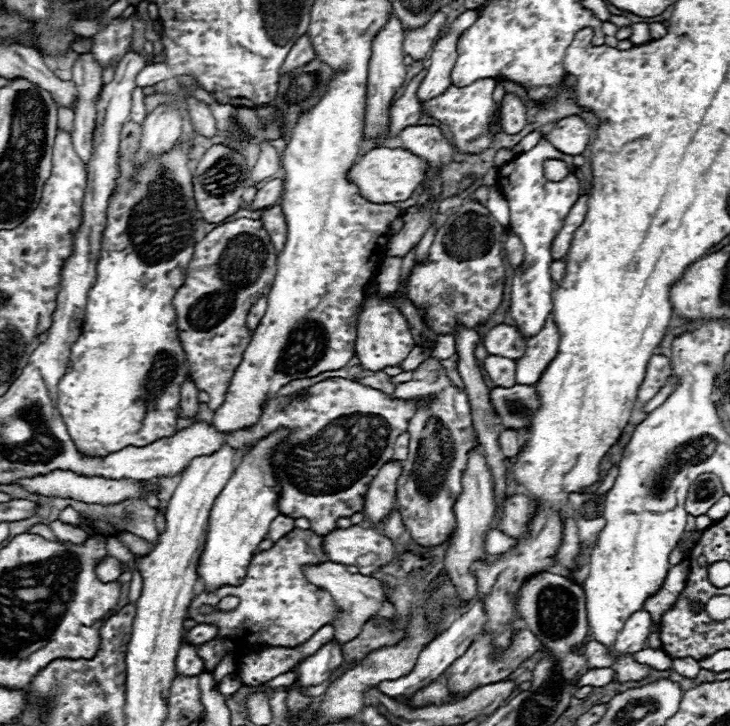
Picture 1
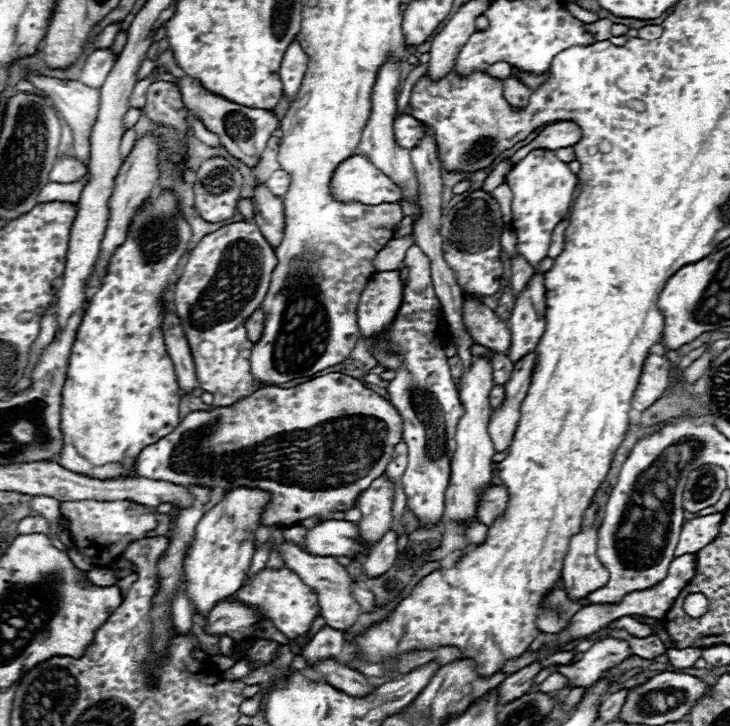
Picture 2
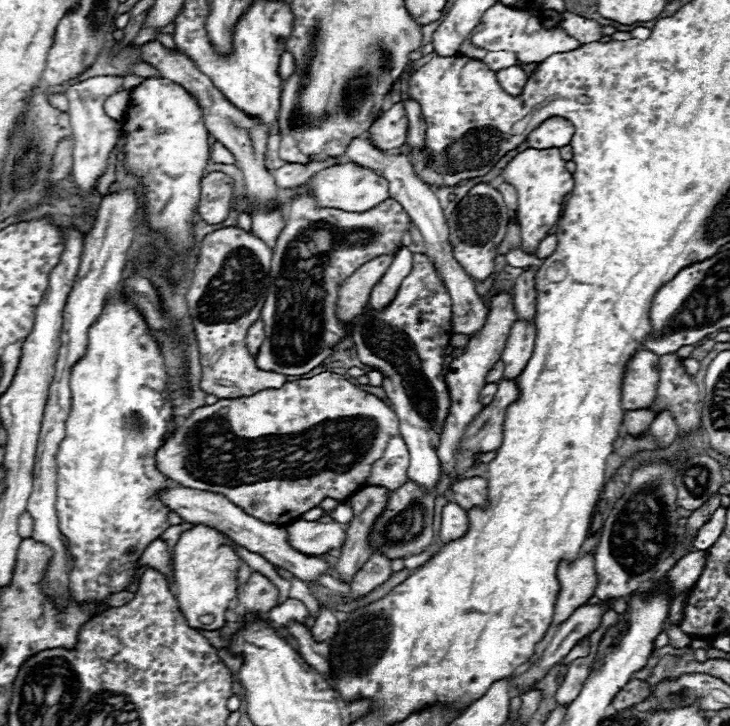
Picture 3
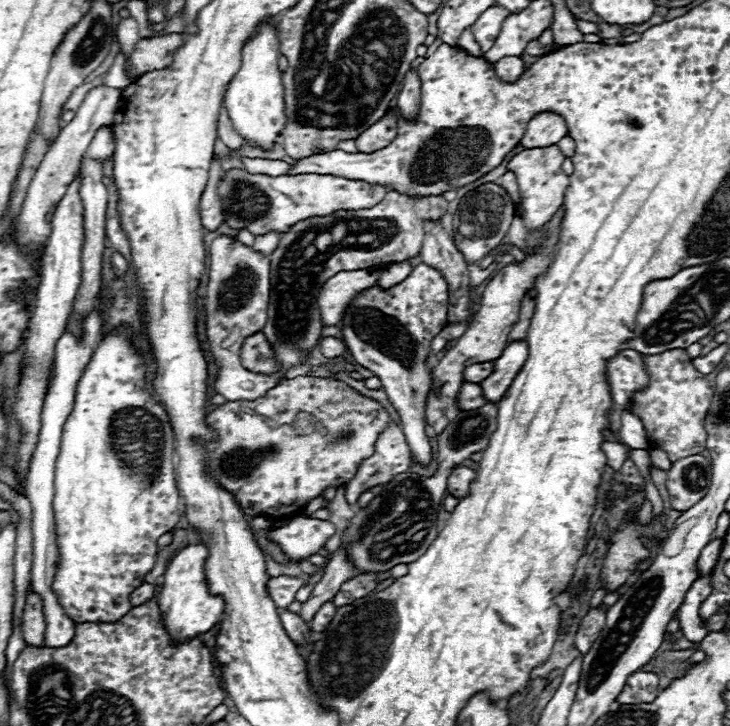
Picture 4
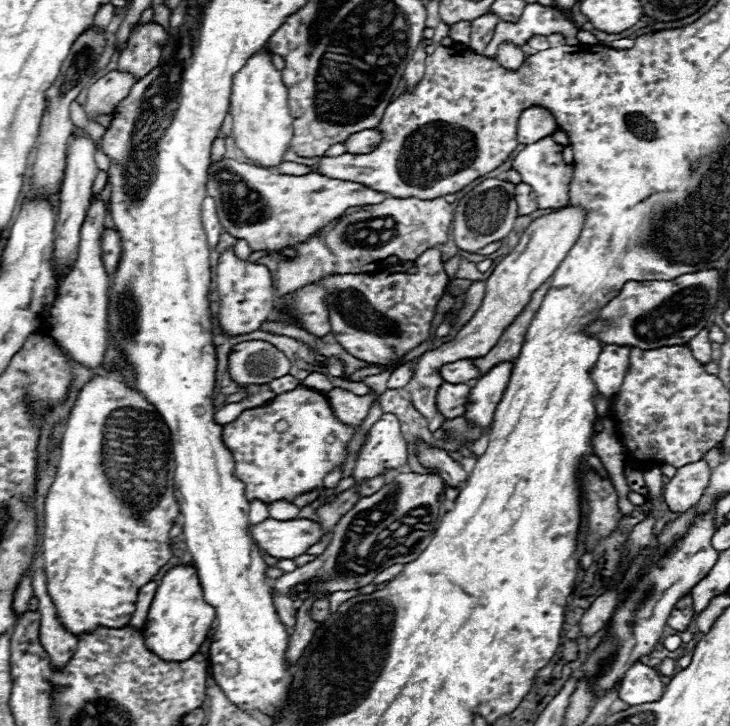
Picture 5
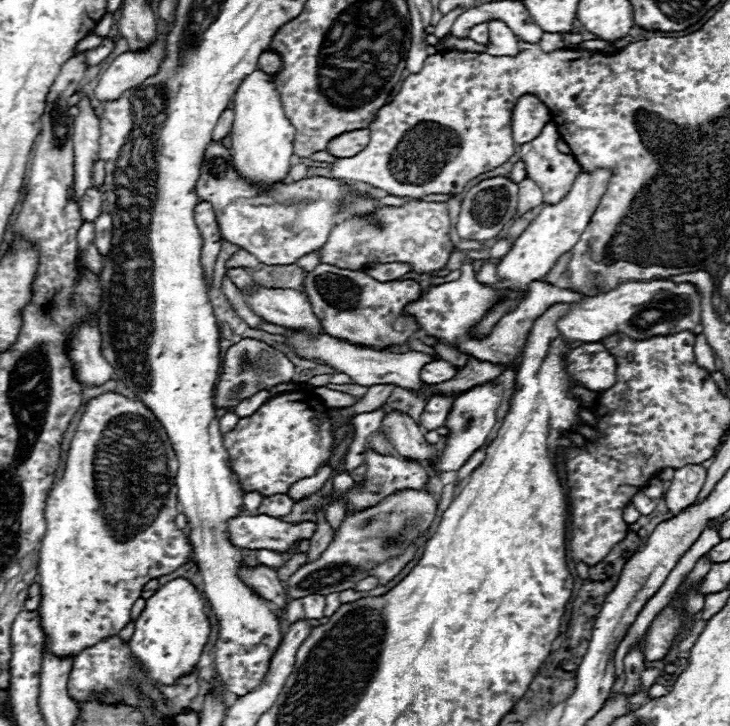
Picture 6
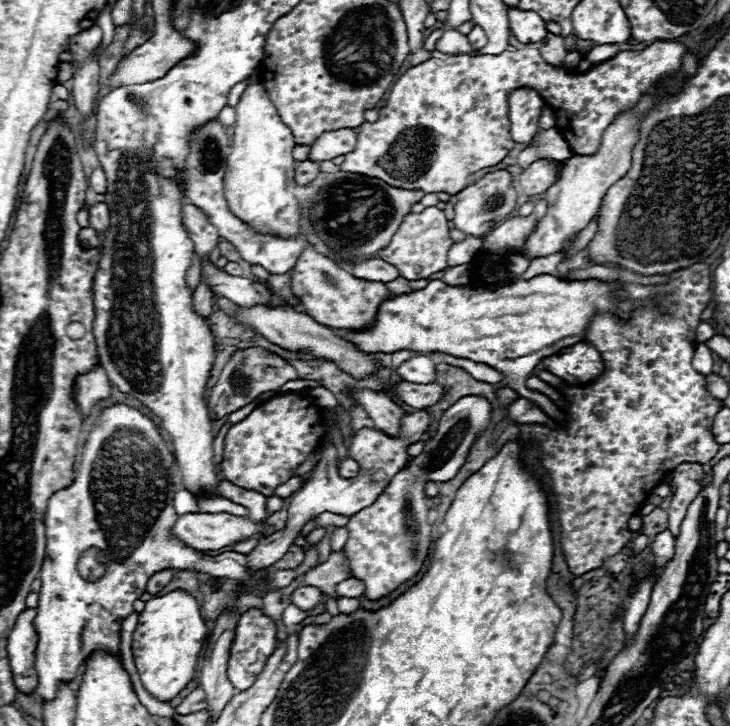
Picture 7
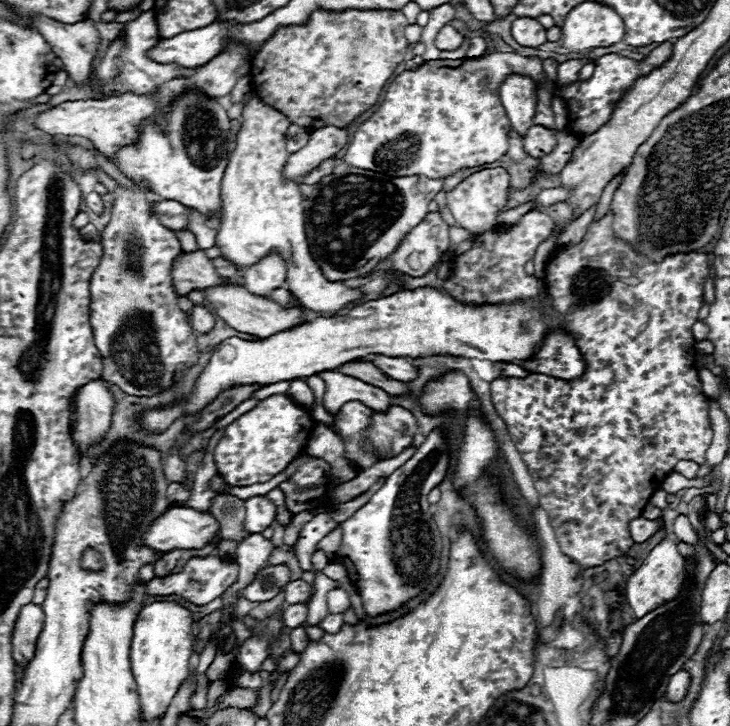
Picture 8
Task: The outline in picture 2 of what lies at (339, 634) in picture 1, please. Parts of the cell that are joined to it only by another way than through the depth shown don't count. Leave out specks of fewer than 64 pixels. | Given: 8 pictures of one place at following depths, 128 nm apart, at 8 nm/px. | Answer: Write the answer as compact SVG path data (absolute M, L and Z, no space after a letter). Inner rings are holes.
M282 542L280 548L278 548L282 560L284 560L284 566L290 568L292 572L296 572L300 576L300 580L310 586L316 594L318 594L318 600L320 600L320 614L324 616L326 624L332 626L332 628L338 628L338 630L346 630L354 624L354 620L358 618L358 602L352 600L350 596L350 576L348 572L344 570L344 566L340 566L336 562L336 558L332 556L312 556L308 552L304 552L302 548L298 548L296 544L292 542Z

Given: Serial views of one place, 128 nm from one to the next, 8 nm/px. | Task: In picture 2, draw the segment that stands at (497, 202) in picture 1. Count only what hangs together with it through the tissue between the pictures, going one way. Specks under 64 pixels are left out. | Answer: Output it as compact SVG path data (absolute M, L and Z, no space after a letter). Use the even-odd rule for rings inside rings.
M500 184L498 188L492 190L492 196L498 200L500 204L500 212L506 224L512 222L512 190L508 188L508 184Z

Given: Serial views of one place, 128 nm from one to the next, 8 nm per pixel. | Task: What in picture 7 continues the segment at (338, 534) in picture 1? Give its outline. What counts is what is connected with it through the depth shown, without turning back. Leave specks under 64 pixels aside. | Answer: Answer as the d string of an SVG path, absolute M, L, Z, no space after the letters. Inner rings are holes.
M228 512L218 514L184 514L176 518L172 534L186 546L204 552L218 550L222 546L240 542L250 536L270 536L274 530L268 524L254 524L248 518L232 516ZM322 512L320 520L316 526L345 526L349 521L349 517L334 512Z

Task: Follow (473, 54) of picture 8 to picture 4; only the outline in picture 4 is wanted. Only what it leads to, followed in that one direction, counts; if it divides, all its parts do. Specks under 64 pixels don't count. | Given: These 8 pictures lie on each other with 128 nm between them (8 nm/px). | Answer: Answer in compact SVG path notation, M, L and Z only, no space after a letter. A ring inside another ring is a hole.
M492 6L492 8L488 8L486 12L480 14L480 20L476 20L476 24L472 24L470 30L474 34L474 40L480 44L482 54L492 48L506 16L508 16L508 12L504 8Z

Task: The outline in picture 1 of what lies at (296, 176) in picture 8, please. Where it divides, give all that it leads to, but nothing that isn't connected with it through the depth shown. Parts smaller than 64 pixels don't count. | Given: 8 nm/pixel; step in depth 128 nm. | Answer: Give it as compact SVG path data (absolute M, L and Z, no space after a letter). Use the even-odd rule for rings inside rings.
M408 126L398 134L402 148L428 160L434 168L442 168L452 160L454 148L436 126Z

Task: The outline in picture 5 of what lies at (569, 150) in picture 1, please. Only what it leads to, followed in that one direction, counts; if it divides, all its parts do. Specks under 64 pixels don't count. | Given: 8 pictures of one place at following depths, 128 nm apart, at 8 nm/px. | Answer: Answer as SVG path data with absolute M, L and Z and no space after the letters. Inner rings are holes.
M532 106L520 114L516 138L520 144L532 144L546 136L552 136L556 130L558 130L558 124L556 124L554 116L550 114L550 110Z

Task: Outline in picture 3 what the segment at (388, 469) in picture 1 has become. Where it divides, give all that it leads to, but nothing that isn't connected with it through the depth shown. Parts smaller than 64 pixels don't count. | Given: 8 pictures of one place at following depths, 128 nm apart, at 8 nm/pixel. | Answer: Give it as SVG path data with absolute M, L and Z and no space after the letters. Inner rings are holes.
M364 486L350 496L354 516L348 522L346 540L340 548L340 556L334 566L338 580L342 582L352 580L356 572L364 566L364 562L370 558L372 550L368 546L368 534L378 514L384 510L386 500L388 490L382 486Z

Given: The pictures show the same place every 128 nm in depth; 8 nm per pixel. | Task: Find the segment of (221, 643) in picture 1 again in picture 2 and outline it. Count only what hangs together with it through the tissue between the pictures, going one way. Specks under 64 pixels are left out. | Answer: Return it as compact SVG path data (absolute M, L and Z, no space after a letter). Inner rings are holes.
M290 526L284 530L284 538L294 542L296 546L300 546L302 550L304 550L304 534L306 534L306 530L302 526ZM280 568L280 570L262 570L252 584L242 586L234 596L230 596L228 600L242 600L246 604L252 604L256 608L260 608L262 618L270 618L274 622L274 626L286 636L286 638L296 638L302 636L310 630L312 620L316 618L316 614L320 612L318 608L318 596L314 590L310 590L300 578L298 574L294 574L288 568Z

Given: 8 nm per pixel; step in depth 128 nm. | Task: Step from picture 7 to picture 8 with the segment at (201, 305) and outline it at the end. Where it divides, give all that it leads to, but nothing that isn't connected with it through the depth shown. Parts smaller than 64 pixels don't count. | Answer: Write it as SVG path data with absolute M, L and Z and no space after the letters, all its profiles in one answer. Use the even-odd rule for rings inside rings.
M194 306L194 316L192 316L192 328L198 334L208 334L214 328L214 314L206 306Z

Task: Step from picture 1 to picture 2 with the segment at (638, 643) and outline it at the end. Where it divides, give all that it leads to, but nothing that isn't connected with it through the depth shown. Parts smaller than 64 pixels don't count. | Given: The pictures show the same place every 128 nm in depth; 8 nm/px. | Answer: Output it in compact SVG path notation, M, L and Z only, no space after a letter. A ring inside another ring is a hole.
M606 638L594 644L580 660L572 664L561 665L558 672L568 678L568 688L586 688L592 686L608 668L618 666L630 656L630 646L626 640Z

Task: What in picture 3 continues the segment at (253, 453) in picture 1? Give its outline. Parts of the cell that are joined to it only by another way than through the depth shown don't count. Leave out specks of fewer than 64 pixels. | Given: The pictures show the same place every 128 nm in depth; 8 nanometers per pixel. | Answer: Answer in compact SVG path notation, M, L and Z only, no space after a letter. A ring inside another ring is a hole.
M198 524L182 534L172 554L174 582L170 584L178 610L186 618L186 624L196 630L218 630L224 626L224 614L230 600L238 592L238 568L240 556L232 550L232 542L218 530Z

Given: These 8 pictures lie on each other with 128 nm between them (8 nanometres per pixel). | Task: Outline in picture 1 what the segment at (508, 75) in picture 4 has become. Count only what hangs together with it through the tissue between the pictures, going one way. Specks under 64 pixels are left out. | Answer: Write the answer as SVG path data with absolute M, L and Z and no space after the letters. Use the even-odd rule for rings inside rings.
M506 94L502 100L502 128L506 134L516 134L526 126L526 106L514 96Z

